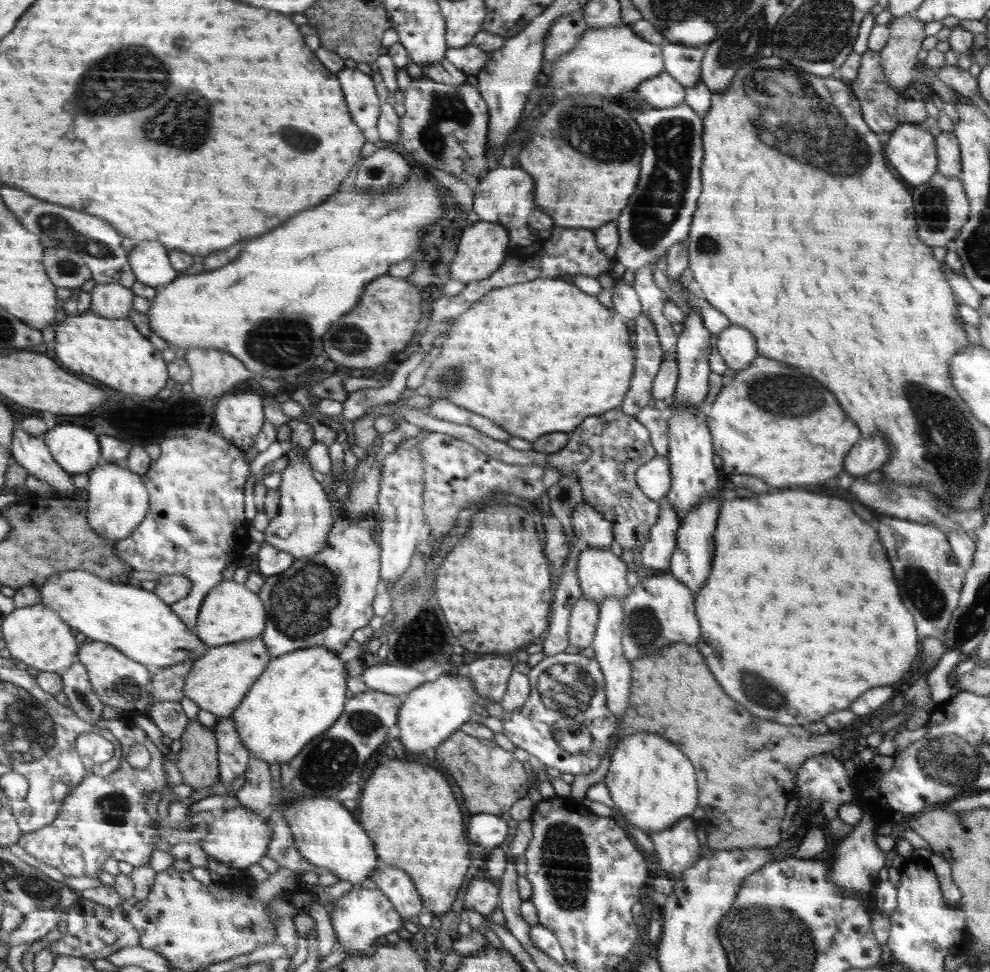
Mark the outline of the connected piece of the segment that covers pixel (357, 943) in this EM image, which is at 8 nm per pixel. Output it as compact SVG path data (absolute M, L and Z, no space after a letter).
M354 888L346 890L340 899L336 900L330 921L335 930L337 941L348 950L348 956L364 955L366 948L372 948L372 942L378 936L390 934L406 926L402 922L402 915L396 911L394 905L390 904L390 899L382 894L380 889Z

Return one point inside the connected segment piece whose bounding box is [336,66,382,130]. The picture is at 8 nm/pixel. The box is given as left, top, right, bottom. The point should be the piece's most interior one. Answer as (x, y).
(363, 104)

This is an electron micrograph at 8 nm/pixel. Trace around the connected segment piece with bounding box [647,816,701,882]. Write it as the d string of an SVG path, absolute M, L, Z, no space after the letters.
M685 816L667 830L647 832L652 840L661 869L676 882L683 872L699 862L700 846L692 816Z

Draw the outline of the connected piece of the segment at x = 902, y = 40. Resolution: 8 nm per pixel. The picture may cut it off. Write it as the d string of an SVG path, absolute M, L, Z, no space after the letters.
M914 13L893 17L889 25L889 37L880 51L884 75L894 91L900 93L910 85L912 70L916 64L916 54L926 38L924 26Z

